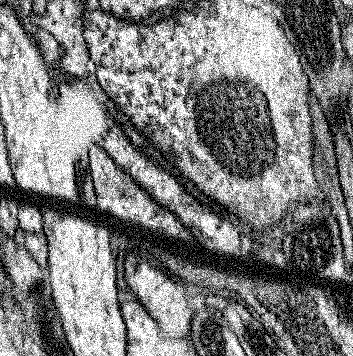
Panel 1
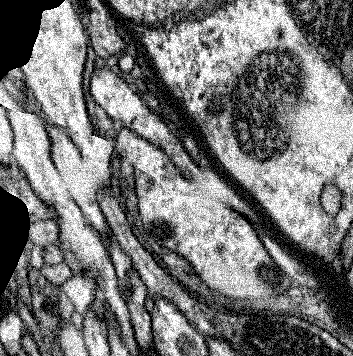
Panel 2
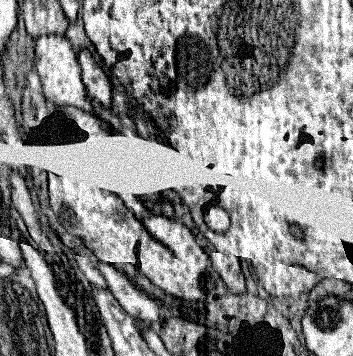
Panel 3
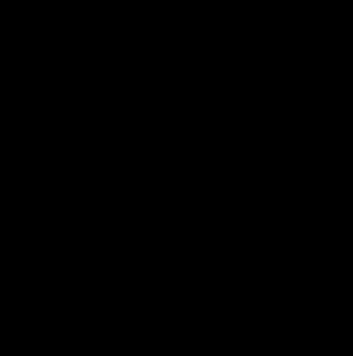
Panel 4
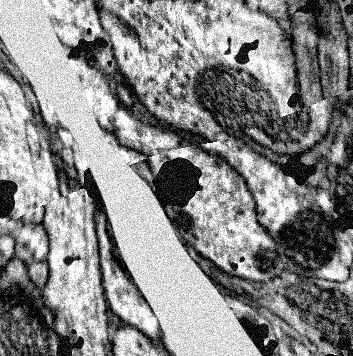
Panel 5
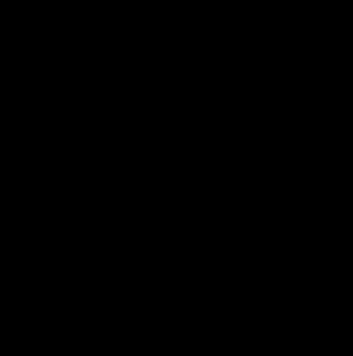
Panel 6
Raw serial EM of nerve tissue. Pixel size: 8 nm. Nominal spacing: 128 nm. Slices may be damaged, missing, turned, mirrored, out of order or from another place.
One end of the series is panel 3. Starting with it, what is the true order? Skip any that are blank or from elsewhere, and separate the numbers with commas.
3, 2, 1, 5

